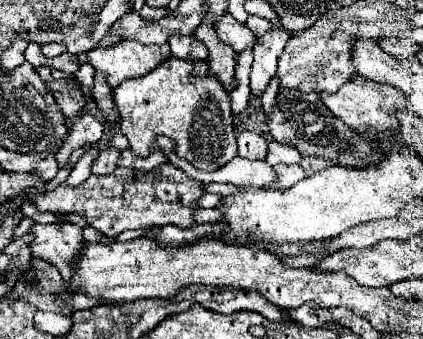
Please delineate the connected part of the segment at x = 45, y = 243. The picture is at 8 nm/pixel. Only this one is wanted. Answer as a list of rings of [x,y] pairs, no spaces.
[[[72,222],[32,224],[30,232],[34,234],[30,242],[32,256],[52,262],[60,272],[66,272],[66,260],[82,248],[82,228]]]

